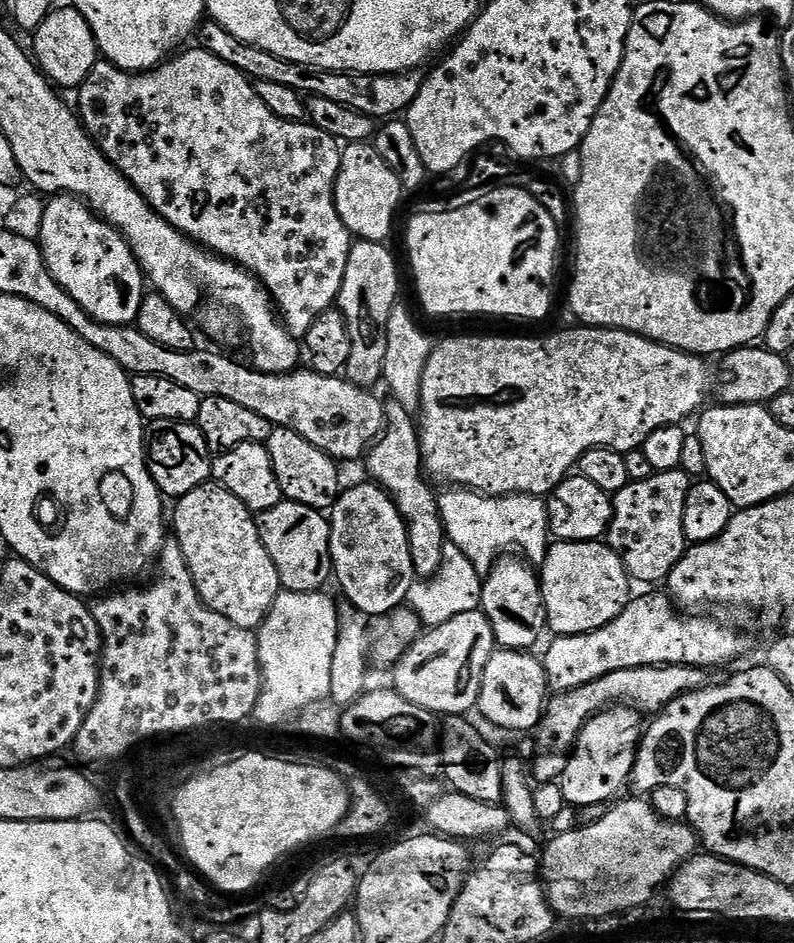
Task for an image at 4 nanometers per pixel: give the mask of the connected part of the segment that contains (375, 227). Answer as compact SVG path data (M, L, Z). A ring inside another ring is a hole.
M345 144L340 153L340 177L336 183L336 205L345 224L357 236L387 241L406 193L402 178L382 158L379 147L371 144Z

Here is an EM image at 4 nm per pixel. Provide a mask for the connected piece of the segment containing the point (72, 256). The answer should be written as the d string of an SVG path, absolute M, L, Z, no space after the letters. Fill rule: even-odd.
M56 202L46 214L44 237L38 251L54 282L62 286L87 319L89 316L94 323L101 324L101 329L109 331L139 329L150 299L148 277L132 257L132 251L111 228L104 227L78 204Z

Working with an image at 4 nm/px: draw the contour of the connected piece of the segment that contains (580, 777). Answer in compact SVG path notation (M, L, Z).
M611 712L588 720L576 740L576 745L572 747L566 770L558 781L565 805L581 810L580 808L592 808L595 804L607 805L613 798L619 797L620 787L623 784L625 787L632 779L636 749L640 747L641 739L642 721L638 714Z

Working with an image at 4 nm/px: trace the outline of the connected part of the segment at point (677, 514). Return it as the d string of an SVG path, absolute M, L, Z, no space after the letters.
M681 470L665 476L654 474L646 482L632 484L622 493L620 527L616 529L615 539L641 581L663 581L669 570L687 554L690 545L686 538L686 510L690 510L690 498L694 494L697 483L697 477L691 472Z

